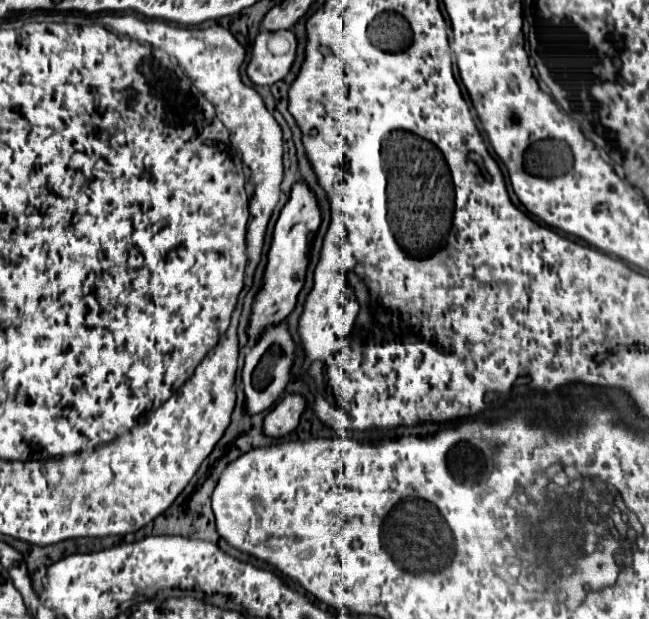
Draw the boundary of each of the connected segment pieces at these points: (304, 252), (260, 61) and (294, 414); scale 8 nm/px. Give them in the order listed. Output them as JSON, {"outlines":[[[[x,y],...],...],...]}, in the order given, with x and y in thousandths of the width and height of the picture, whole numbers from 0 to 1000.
{"outlines":[[[[456,292],[456,299],[450,302],[450,312],[447,312],[447,321],[438,331],[438,338],[425,357],[425,367],[422,367],[422,386],[419,386],[419,396],[413,405],[407,460],[404,460],[401,473],[394,477],[394,486],[388,496],[388,512],[385,512],[385,528],[382,528],[385,551],[394,551],[398,541],[413,525],[425,525],[450,506],[450,499],[456,493],[456,480],[468,460],[468,441],[475,431],[481,383],[490,373],[493,360],[496,360],[496,344],[493,344],[487,315],[468,292]]],[[[401,50],[388,95],[382,102],[382,124],[394,137],[419,137],[438,128],[456,95],[456,57],[450,50]]],[[[441,635],[425,658],[407,677],[407,700],[416,706],[438,706],[462,680],[462,670],[471,661],[471,645],[459,635]]]]}

